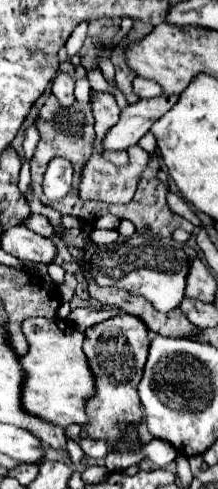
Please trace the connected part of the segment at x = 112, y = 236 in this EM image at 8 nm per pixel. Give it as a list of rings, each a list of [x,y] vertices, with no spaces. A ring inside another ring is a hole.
[[[93,228],[89,238],[91,238],[93,244],[97,244],[97,246],[105,246],[105,244],[115,242],[115,240],[119,238],[119,234],[117,234],[117,230],[97,230],[97,228]]]

